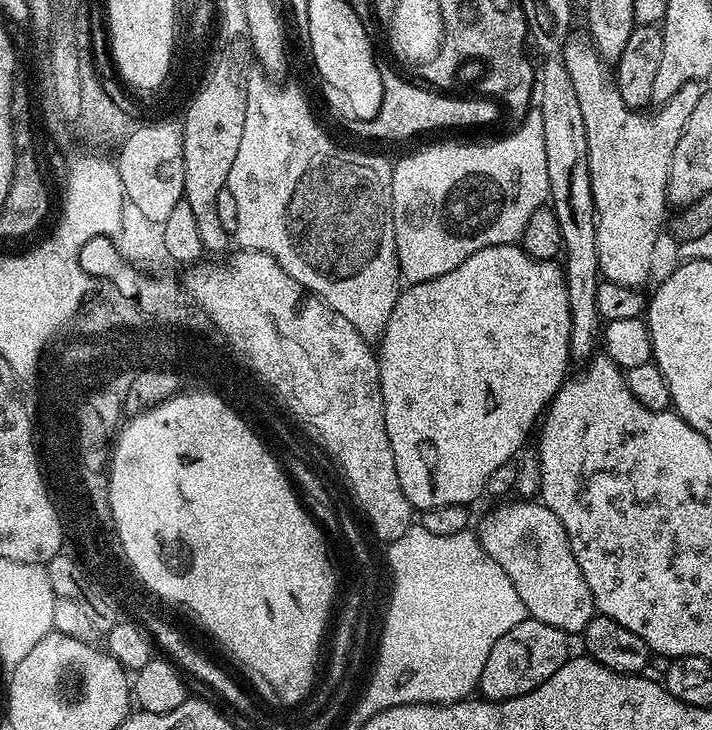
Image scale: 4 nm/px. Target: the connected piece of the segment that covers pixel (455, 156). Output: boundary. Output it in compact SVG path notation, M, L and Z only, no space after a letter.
M539 110L529 111L528 115L523 117L521 124L524 125L517 132L512 132L509 136L502 137L501 140L492 140L489 144L432 144L429 148L422 149L421 152L412 152L409 156L402 157L400 161L398 159L395 161L392 169L391 216L394 218L394 242L396 243L396 257L400 263L400 274L408 284L438 278L442 274L454 270L454 266L462 266L462 262L466 262L466 258L470 258L470 254L483 248L499 244L516 244L524 232L526 222L530 222L530 214L534 214L534 210L538 210L549 199L542 114Z

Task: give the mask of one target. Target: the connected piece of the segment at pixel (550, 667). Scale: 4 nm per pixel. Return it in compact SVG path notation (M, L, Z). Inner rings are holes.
M531 618L518 622L514 630L506 630L506 634L494 642L482 670L479 695L486 700L509 700L542 686L542 682L546 682L554 670L561 668L570 659L568 640L569 633L554 626L546 626L546 622Z

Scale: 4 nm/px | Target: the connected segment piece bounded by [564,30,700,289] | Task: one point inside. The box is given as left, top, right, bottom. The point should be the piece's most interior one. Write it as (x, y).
(628, 151)

